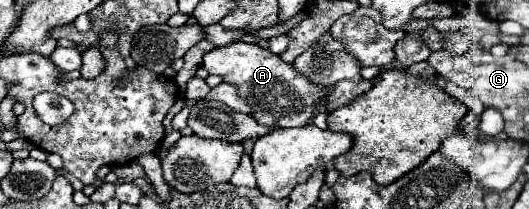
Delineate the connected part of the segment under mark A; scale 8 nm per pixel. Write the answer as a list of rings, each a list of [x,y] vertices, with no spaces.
[[[231,43],[217,47],[203,57],[203,67],[211,75],[223,77],[225,83],[239,91],[239,97],[253,109],[253,119],[265,127],[303,127],[317,113],[319,103],[333,87],[315,85],[301,75],[291,63],[285,63],[279,55],[263,49],[255,43]]]

